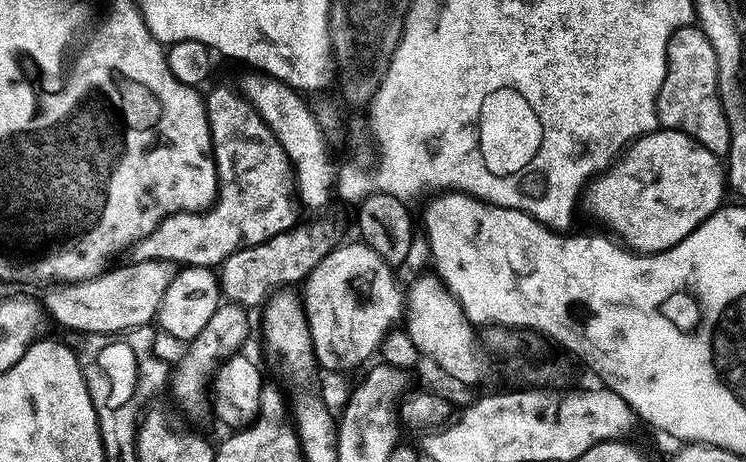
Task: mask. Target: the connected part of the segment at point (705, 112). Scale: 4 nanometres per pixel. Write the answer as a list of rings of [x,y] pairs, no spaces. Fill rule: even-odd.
[[[695,23],[676,28],[670,38],[668,69],[666,78],[662,78],[662,90],[658,90],[656,118],[659,127],[684,132],[706,146],[710,154],[727,157],[730,150],[730,126],[728,113],[720,101],[718,58],[714,58],[714,46],[710,46],[710,38],[706,38],[706,34],[702,34]]]

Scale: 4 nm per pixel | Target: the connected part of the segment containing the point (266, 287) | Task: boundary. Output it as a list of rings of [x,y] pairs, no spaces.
[[[312,224],[306,228],[291,228],[266,242],[230,254],[230,258],[226,258],[218,268],[223,299],[239,304],[245,310],[259,309],[274,290],[284,290],[307,280],[314,266],[318,266],[324,255],[332,251],[337,243],[335,240],[336,232],[330,225]]]

